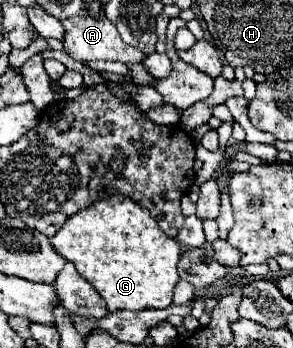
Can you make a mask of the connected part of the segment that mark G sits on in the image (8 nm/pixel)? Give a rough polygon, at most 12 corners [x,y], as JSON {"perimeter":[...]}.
{"perimeter":[[126,195],[66,219],[52,247],[108,311],[164,309],[180,243]]}

